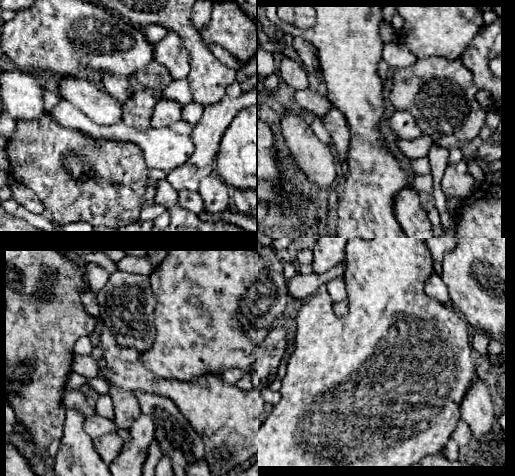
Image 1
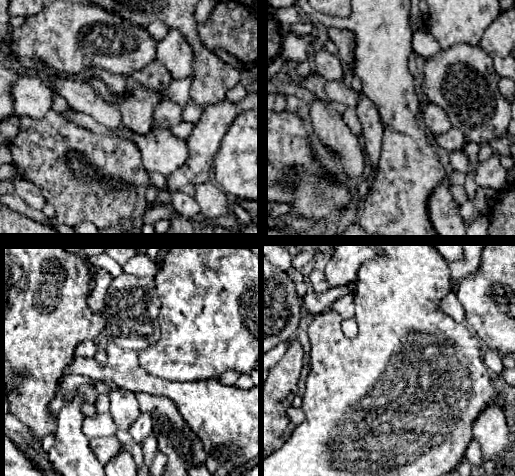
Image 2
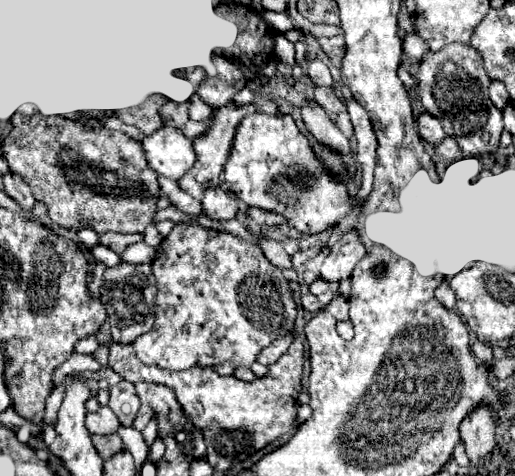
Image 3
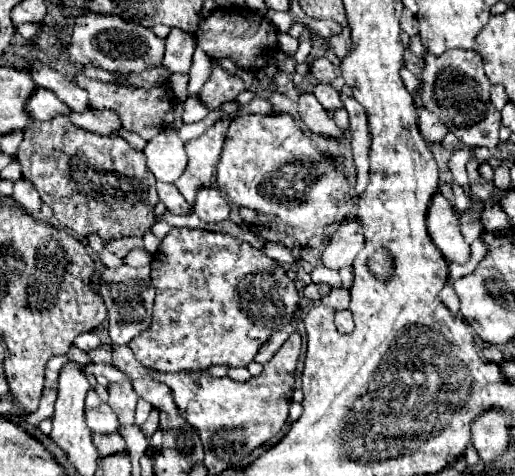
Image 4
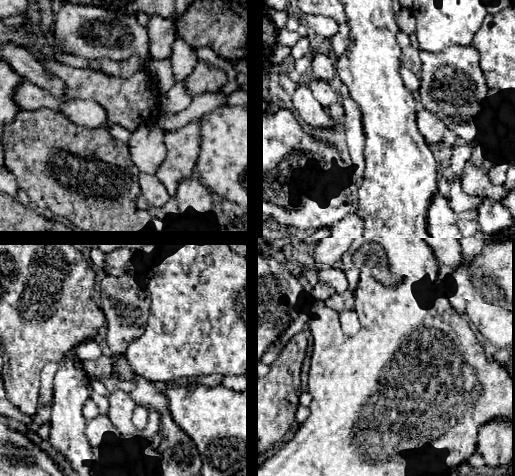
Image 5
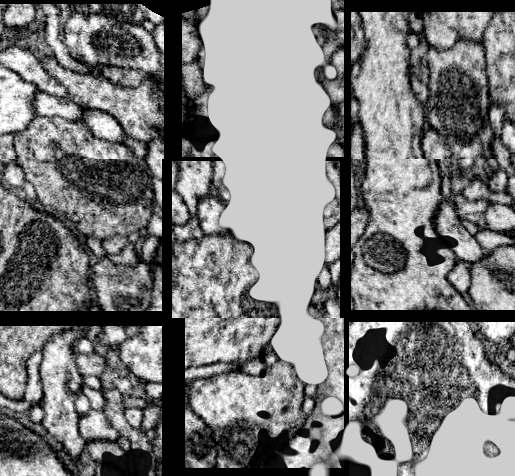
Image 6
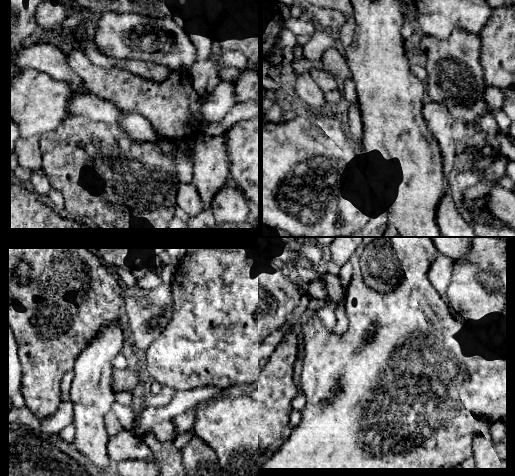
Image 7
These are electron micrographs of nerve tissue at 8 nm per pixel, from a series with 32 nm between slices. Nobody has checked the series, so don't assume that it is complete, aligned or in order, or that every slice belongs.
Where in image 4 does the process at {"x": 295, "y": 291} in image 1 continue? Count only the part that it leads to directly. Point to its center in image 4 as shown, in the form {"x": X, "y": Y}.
{"x": 315, "y": 292}

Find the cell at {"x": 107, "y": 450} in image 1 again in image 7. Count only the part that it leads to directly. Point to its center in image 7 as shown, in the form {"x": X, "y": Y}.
{"x": 145, "y": 473}

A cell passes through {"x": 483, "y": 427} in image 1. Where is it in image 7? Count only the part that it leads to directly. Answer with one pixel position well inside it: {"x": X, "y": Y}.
{"x": 489, "y": 460}

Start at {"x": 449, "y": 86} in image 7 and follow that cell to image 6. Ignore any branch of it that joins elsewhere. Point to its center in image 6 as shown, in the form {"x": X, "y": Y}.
{"x": 457, "y": 97}

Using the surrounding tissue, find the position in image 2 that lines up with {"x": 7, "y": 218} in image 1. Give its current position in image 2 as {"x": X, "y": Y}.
{"x": 12, "y": 216}

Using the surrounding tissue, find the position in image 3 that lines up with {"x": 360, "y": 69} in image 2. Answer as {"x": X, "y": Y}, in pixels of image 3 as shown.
{"x": 349, "y": 77}

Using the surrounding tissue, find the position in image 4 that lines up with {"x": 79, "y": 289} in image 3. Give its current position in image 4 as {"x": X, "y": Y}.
{"x": 79, "y": 286}

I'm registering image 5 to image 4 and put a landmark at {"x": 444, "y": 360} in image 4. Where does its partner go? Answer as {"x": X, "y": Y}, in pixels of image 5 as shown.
{"x": 449, "y": 361}

